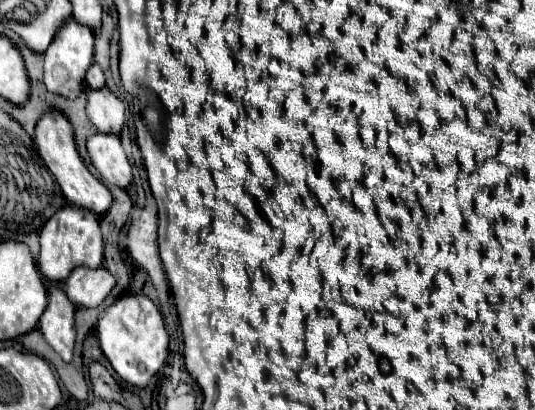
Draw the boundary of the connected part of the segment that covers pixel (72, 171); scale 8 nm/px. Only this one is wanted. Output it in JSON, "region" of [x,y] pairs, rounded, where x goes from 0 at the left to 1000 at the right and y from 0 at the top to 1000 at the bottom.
{"region":[[[103,268],[80,278],[80,288],[65,307],[65,351],[69,351],[73,380],[80,385],[80,395],[88,400],[88,410],[103,429],[103,439],[114,454],[114,468],[129,498],[170,512],[181,527],[189,527],[193,517],[200,517],[207,507],[207,493],[211,493],[207,468],[155,400],[155,390],[144,371],[144,356],[140,356],[133,298],[125,298],[125,288],[118,288],[118,278],[110,278]]]}

